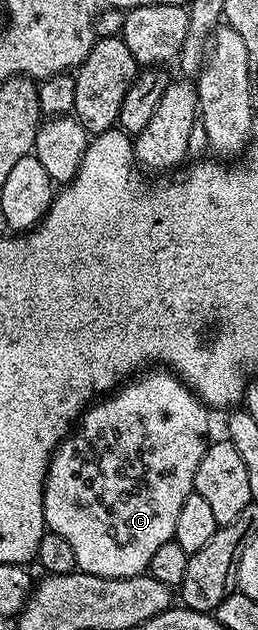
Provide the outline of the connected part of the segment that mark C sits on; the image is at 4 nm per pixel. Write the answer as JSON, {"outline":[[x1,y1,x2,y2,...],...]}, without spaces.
{"outline":[[168,370,146,371,144,374,130,379,124,386,118,387,112,398,102,399,82,412,80,420,75,425,75,431,62,440,53,452,53,457,49,459,45,493,43,494,46,529,59,534,71,545,71,550,75,553,77,571,95,574,104,580,131,578,148,573,149,563,152,556,155,555,155,550,159,550,159,546,163,546,163,542,172,540,175,534,175,521,179,519,179,510,183,507,183,502,187,502,187,498,194,492,195,470,199,470,199,458,203,458,205,449,211,440,209,415,211,415,210,409,197,399,193,389,188,388]]}

